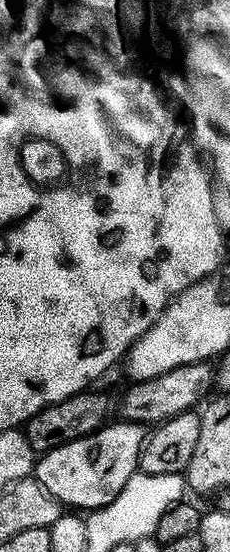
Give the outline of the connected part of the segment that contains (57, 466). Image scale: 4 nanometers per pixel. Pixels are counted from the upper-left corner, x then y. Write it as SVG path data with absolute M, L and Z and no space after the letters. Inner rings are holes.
M125 421L114 422L107 422L90 435L73 439L56 449L45 452L35 462L32 472L33 478L37 479L46 494L61 504L63 508L78 509L74 507L83 507L83 512L89 513L99 507L107 507L120 493L120 489L124 489L126 482L138 471L138 457L142 453L144 442L143 424Z

